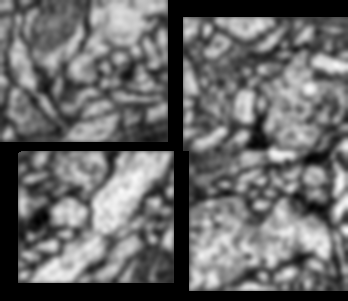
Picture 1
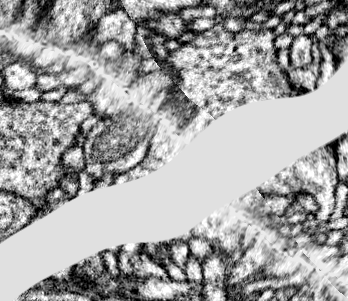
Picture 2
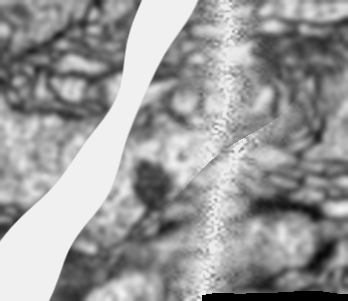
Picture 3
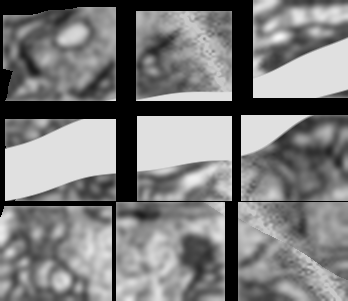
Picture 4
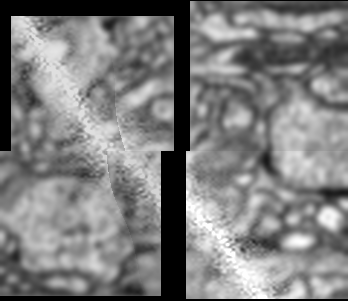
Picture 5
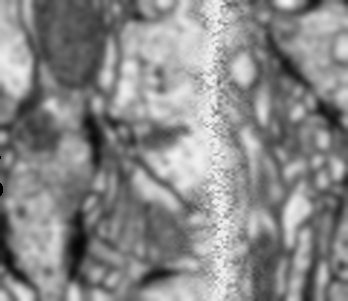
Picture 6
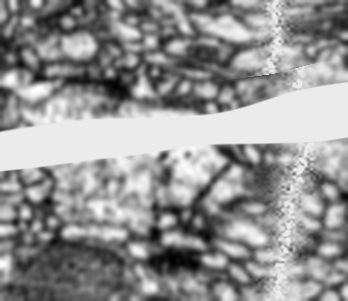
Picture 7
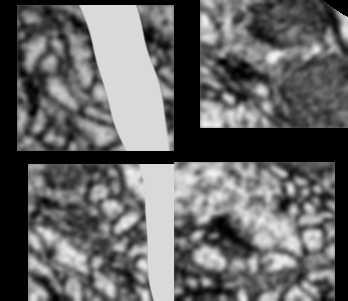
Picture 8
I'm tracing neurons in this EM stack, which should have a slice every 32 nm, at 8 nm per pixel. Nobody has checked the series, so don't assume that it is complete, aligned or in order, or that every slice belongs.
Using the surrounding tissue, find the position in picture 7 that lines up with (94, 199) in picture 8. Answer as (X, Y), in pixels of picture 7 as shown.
(225, 91)

